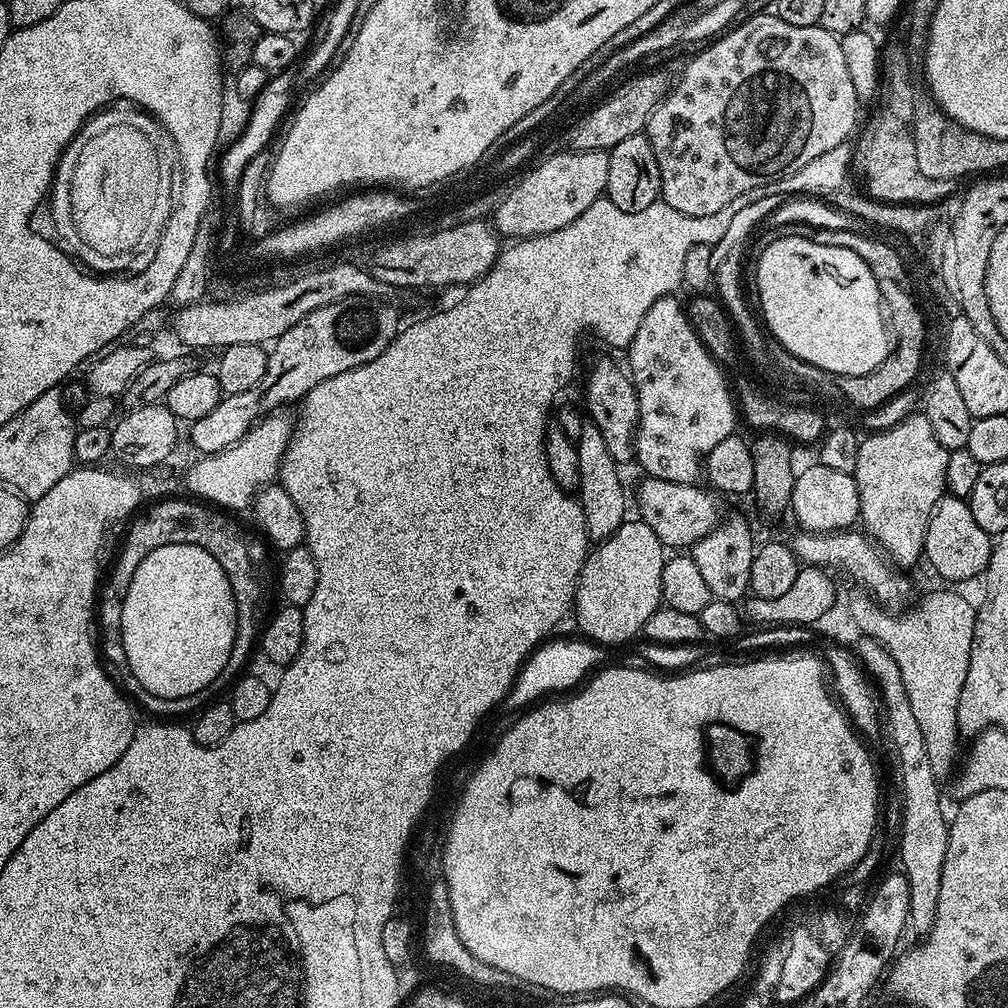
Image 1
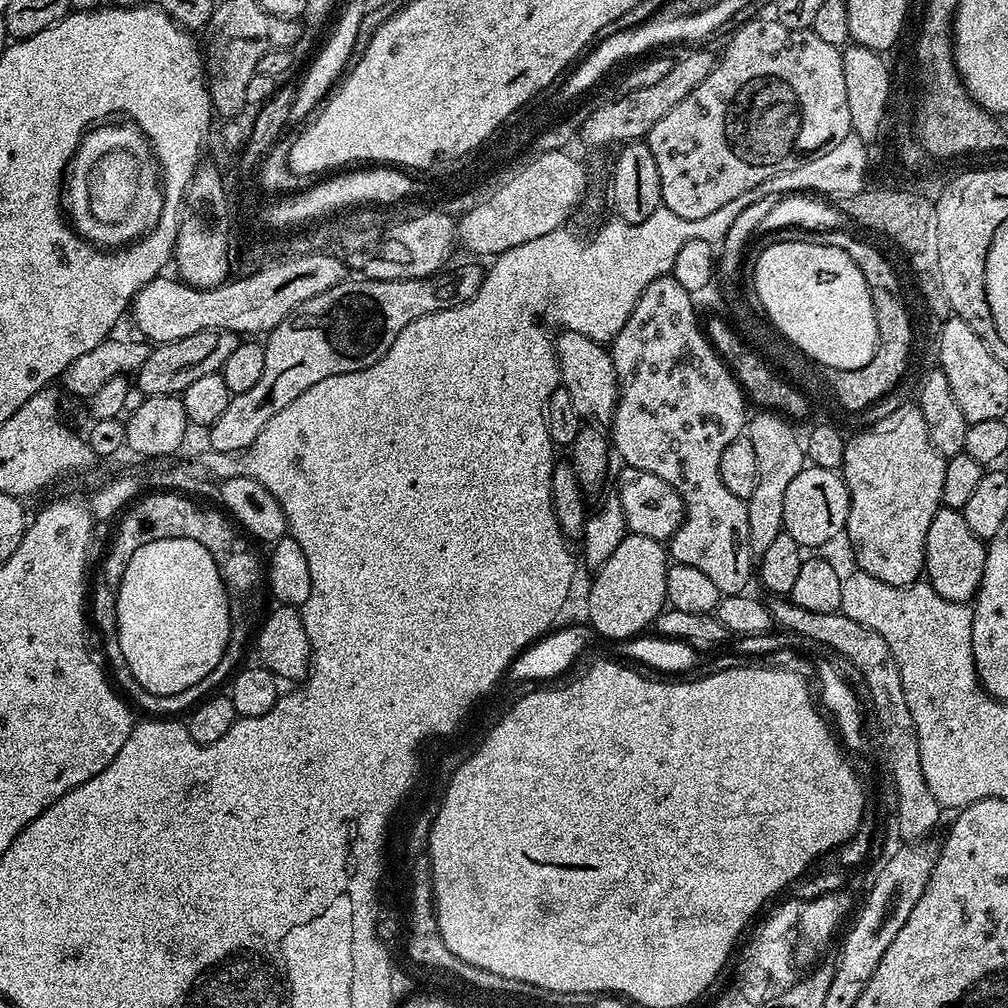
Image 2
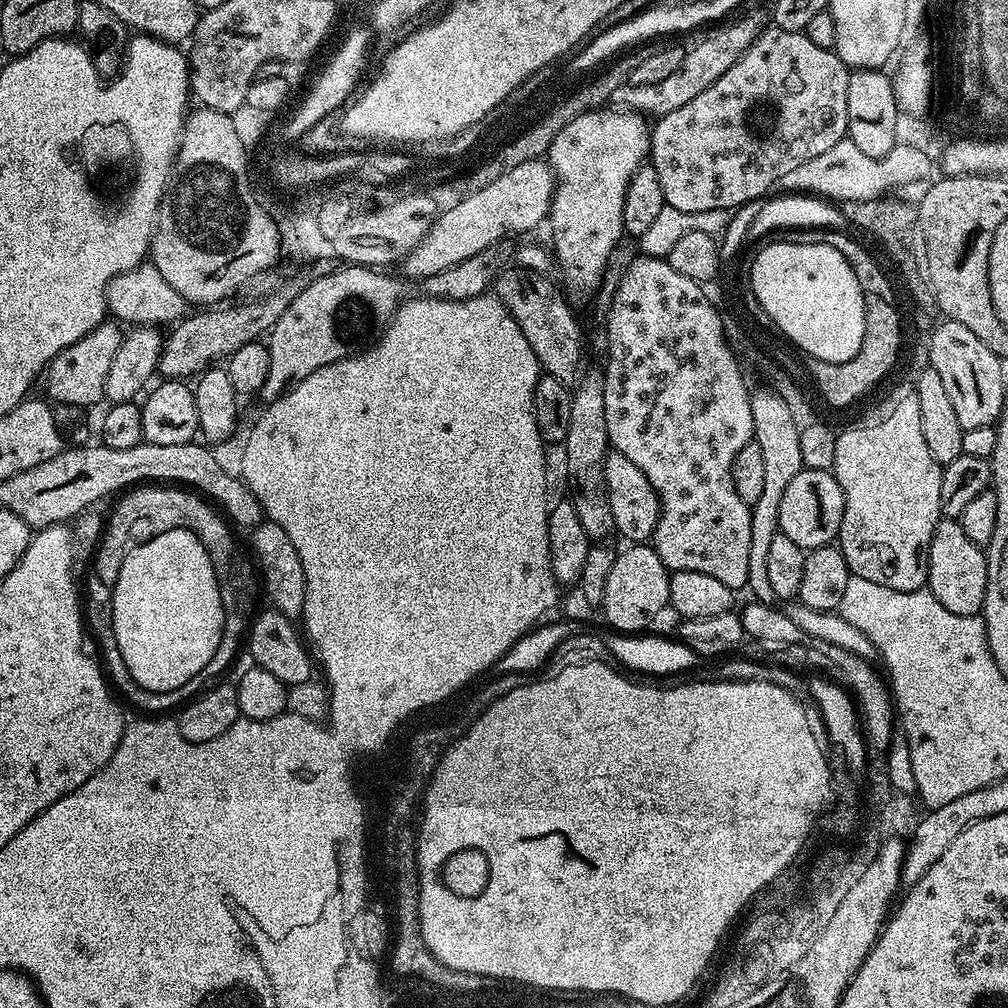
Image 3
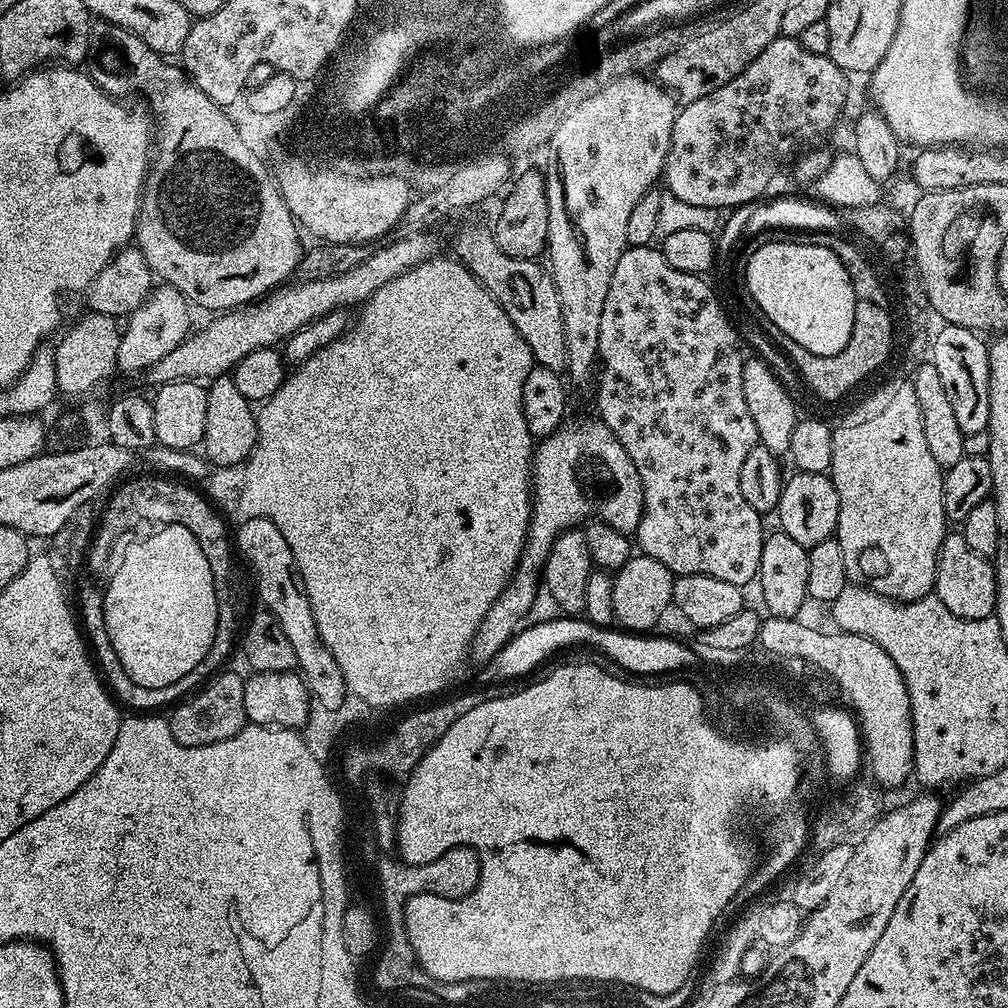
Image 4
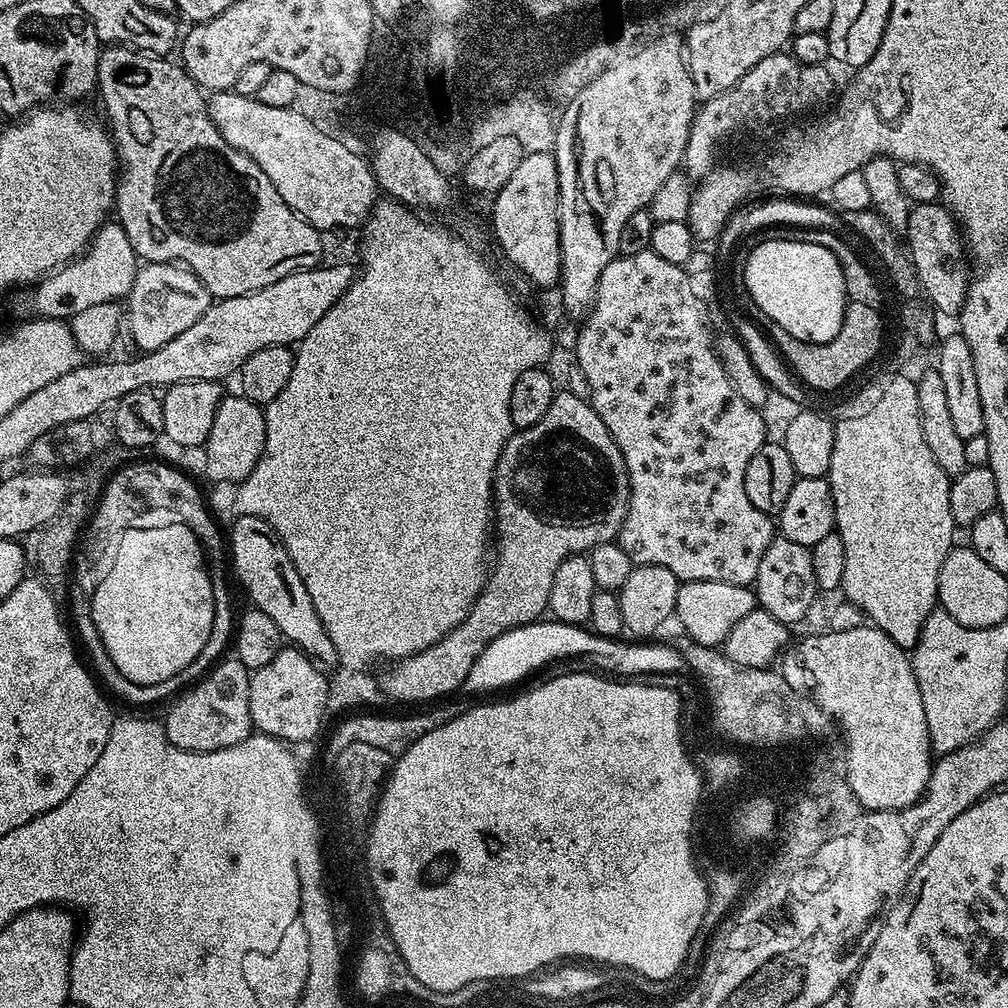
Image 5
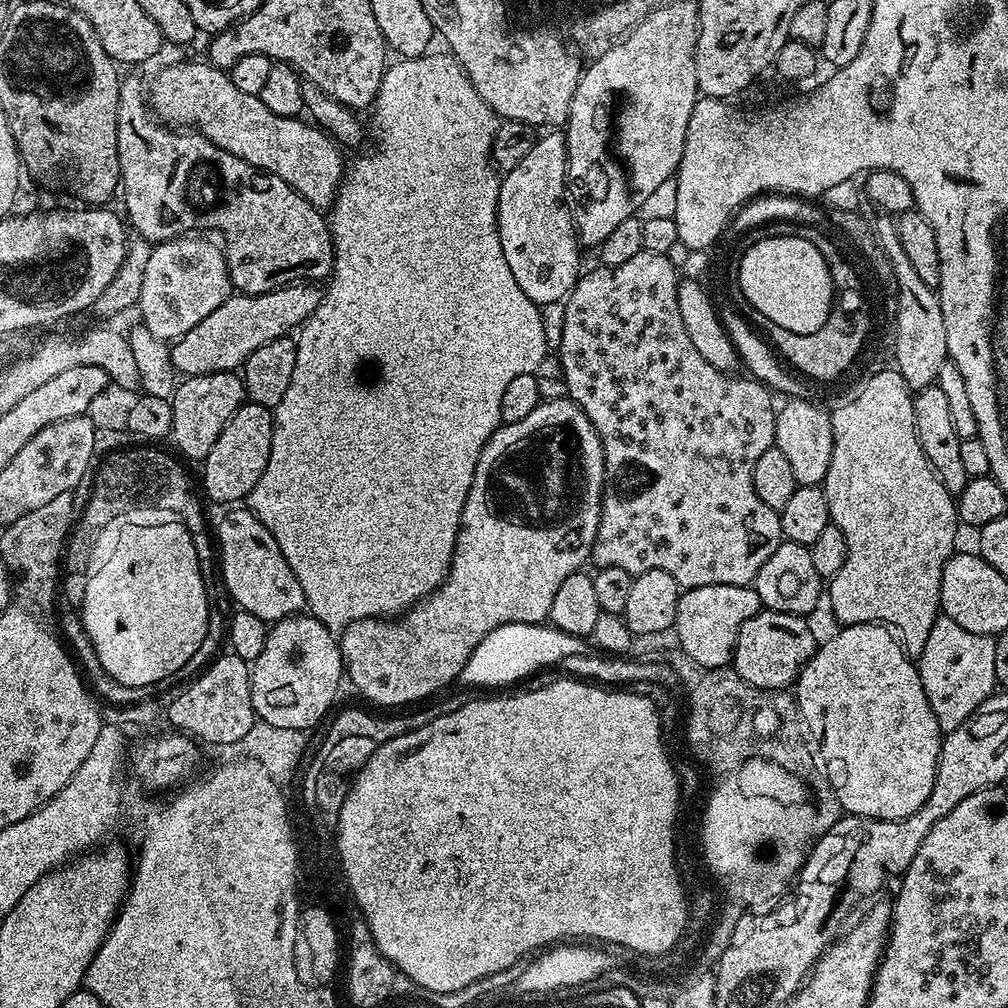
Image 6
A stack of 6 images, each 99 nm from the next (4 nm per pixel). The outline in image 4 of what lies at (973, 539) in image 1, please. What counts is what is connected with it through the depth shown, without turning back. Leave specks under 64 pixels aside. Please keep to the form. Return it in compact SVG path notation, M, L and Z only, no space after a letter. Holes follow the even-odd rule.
M959 531L947 533L940 547L940 558L936 561L936 587L934 595L958 618L981 620L993 615L996 610L996 570L987 556L974 554L966 546L966 538Z

